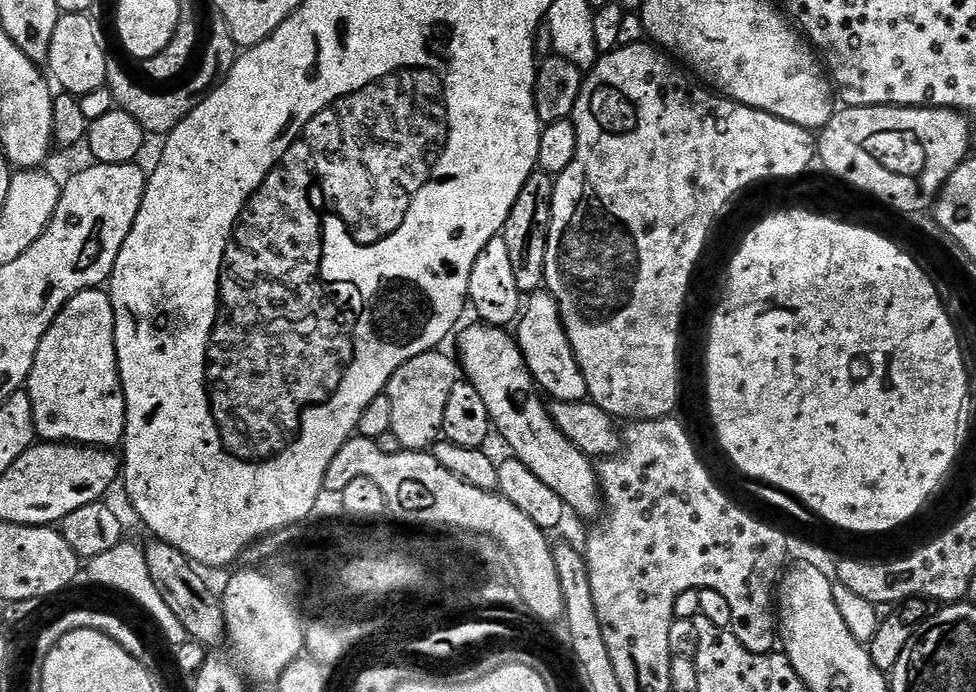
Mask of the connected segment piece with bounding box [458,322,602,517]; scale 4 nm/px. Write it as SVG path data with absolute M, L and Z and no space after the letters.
M475 323L460 336L458 364L468 383L482 394L482 402L486 402L486 410L490 410L498 436L500 432L515 459L530 466L536 477L542 478L542 482L562 498L565 509L572 511L573 508L580 516L599 517L602 493L597 469L590 457L582 454L553 422L549 405L537 389L515 335L493 324Z

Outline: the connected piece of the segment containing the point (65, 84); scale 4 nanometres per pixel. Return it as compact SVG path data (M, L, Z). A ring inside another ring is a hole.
M66 12L61 15L58 26L54 26L46 68L51 79L73 96L85 96L90 90L98 90L108 83L108 40L94 17L87 12Z

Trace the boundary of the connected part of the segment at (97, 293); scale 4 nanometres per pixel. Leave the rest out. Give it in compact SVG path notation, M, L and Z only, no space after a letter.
M88 288L79 292L56 315L38 346L26 391L34 410L36 435L41 441L109 450L123 441L128 407L116 361L114 306L107 291Z

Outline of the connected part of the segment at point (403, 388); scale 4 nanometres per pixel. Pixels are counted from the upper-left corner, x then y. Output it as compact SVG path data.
M433 350L410 358L390 378L386 395L390 398L394 422L393 434L398 438L401 449L410 452L422 452L431 449L441 439L444 430L446 401L450 399L450 390L454 390L458 379L458 364L444 353Z

